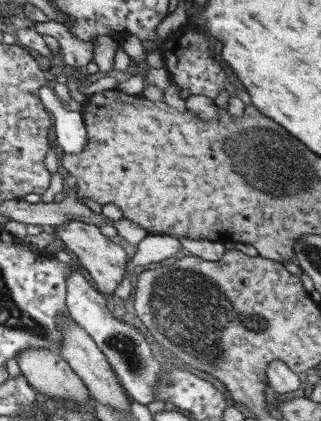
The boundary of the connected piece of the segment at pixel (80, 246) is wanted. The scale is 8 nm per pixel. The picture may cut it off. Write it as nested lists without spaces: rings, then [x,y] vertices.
[[[70,220],[62,226],[54,226],[56,229],[56,241],[62,241],[66,251],[83,266],[90,274],[94,286],[101,293],[112,294],[120,280],[126,274],[126,254],[117,244],[112,243],[108,238],[102,236],[98,226],[94,224],[84,224],[82,220]]]

